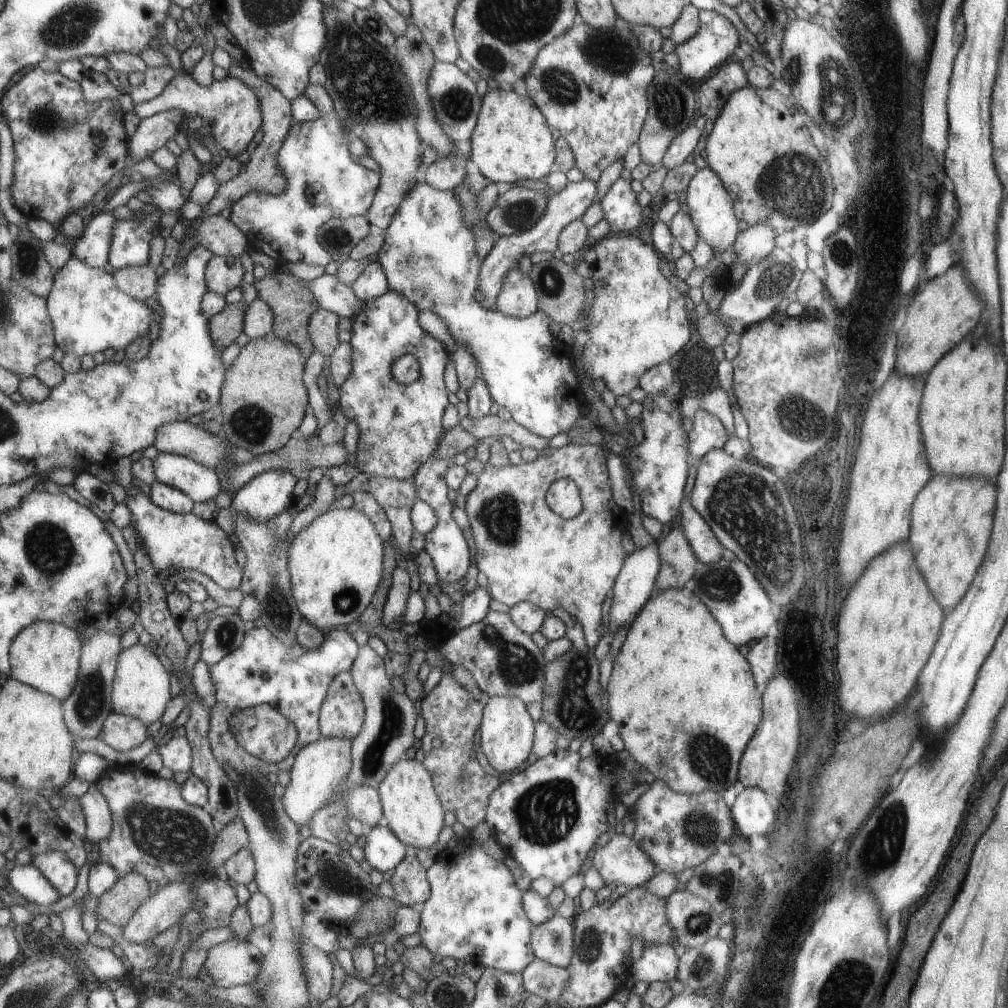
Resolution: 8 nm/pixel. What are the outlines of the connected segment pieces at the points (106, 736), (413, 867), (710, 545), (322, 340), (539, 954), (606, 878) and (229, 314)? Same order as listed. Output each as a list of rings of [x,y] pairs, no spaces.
[[[115,710],[104,722],[104,729],[100,738],[112,748],[121,751],[135,749],[139,744],[145,742],[149,732],[149,725],[138,718],[122,715]]]
[[[410,851],[401,861],[390,882],[395,890],[395,898],[401,906],[411,907],[417,902],[424,903],[431,898],[432,884],[428,870],[414,852]]]
[[[690,497],[681,502],[681,526],[697,558],[697,563],[712,563],[721,560],[724,549],[713,534],[708,523],[692,507]]]
[[[320,308],[313,313],[310,320],[310,335],[313,339],[317,351],[325,356],[332,356],[336,348],[340,345],[339,326],[341,317],[333,311]]]
[[[557,913],[549,920],[533,926],[531,945],[535,959],[566,968],[573,957],[572,934],[574,930],[575,926],[571,919],[561,917]]]
[[[617,831],[615,835],[605,844],[598,847],[590,855],[589,866],[595,868],[601,876],[605,885],[613,887],[623,884],[627,889],[643,886],[655,873],[656,864],[648,857],[648,854],[631,837]]]
[[[240,300],[238,303],[227,303],[227,306],[209,321],[209,330],[214,345],[222,352],[233,342],[238,342],[239,336],[244,332],[244,314],[247,303]]]

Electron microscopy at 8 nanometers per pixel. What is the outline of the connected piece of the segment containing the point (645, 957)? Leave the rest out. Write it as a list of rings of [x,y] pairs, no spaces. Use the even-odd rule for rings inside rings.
[[[647,945],[642,948],[639,960],[632,962],[630,976],[637,982],[643,980],[648,985],[652,982],[669,983],[677,978],[679,949],[671,945]]]

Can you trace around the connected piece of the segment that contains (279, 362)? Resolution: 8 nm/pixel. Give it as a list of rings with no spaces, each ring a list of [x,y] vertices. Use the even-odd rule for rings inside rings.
[[[273,333],[252,339],[241,348],[238,357],[226,368],[218,409],[223,416],[222,434],[234,446],[259,456],[288,444],[290,436],[303,424],[309,404],[304,381],[306,359],[296,344]]]

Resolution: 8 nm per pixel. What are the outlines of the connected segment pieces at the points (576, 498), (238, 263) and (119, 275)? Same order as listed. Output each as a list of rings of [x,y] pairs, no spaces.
[[[566,478],[552,482],[547,490],[547,503],[562,519],[577,516],[582,507],[577,485]]]
[[[214,255],[206,270],[208,290],[225,296],[233,288],[244,284],[246,271],[241,257]]]
[[[128,266],[113,273],[117,286],[133,298],[143,301],[158,296],[157,270],[151,266]]]

